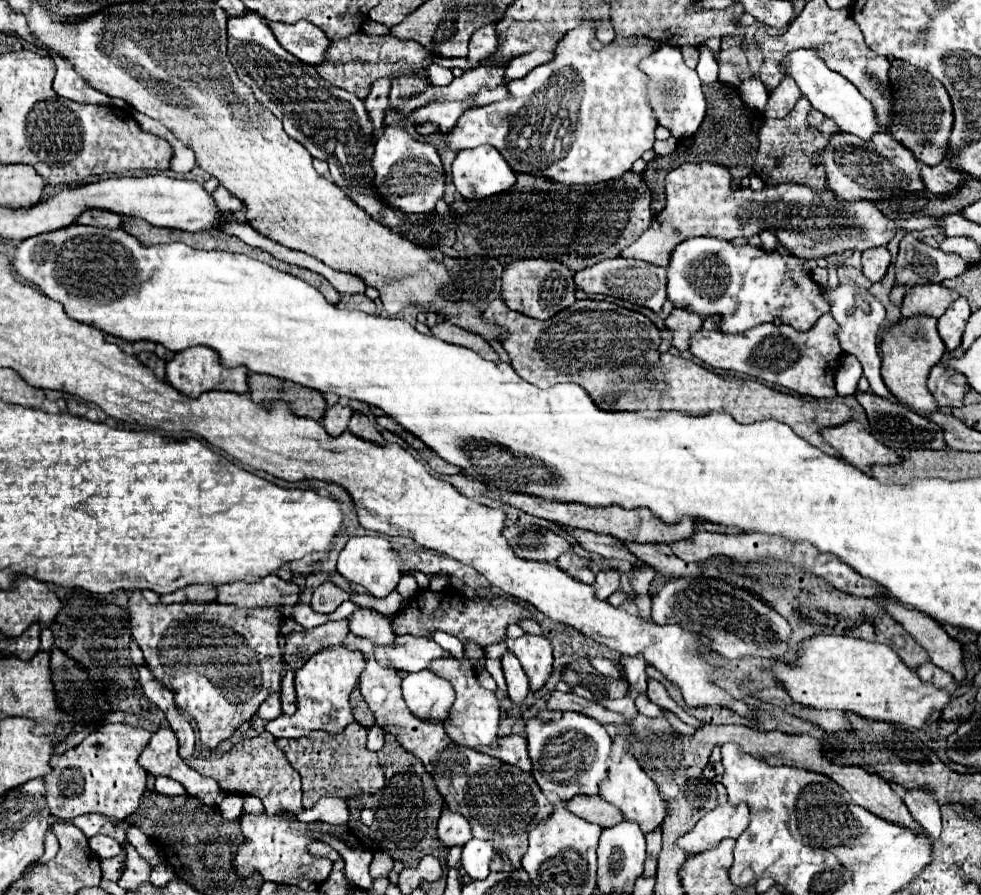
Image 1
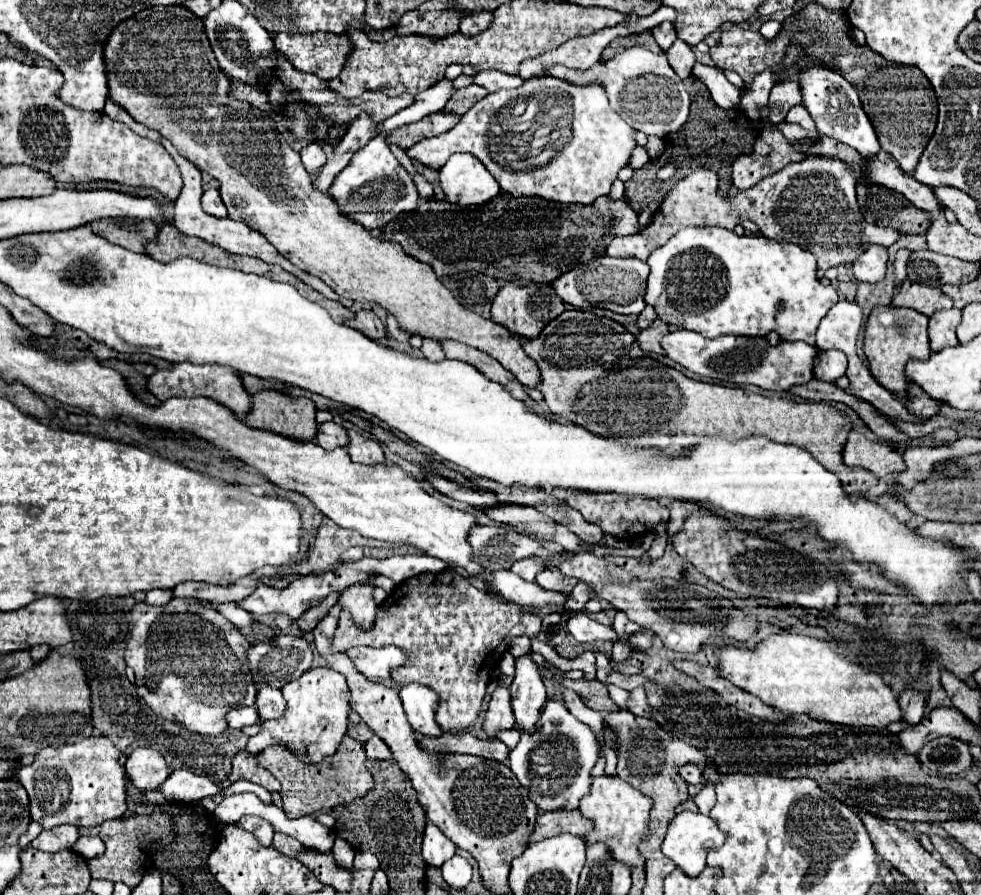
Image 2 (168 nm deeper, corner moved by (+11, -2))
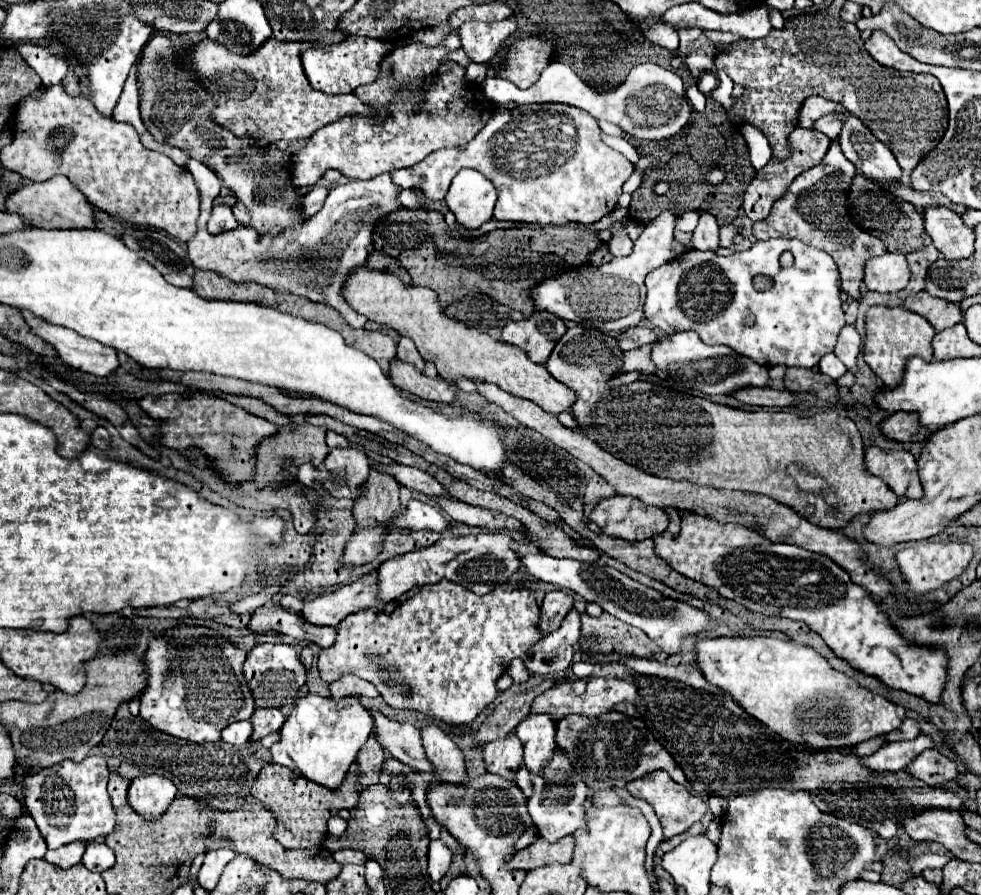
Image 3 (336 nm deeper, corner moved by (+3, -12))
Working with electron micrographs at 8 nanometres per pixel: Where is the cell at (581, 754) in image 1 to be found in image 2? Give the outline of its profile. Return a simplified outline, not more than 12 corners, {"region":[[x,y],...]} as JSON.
{"region":[[550,700],[510,770],[540,814],[590,790],[594,732]]}

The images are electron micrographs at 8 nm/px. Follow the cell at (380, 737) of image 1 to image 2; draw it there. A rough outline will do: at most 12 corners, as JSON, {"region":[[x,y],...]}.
{"region":[[372,736],[364,748],[368,758],[392,760],[388,746]]}

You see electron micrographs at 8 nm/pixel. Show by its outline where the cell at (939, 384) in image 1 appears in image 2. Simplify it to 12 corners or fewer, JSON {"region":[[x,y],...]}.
{"region":[[918,384],[908,386],[906,408],[924,418],[940,412],[942,402]]}

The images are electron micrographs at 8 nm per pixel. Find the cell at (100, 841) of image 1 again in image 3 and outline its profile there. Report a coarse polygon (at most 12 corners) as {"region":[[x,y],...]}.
{"region":[[104,842],[86,846],[82,864],[104,872],[114,864],[114,852]]}

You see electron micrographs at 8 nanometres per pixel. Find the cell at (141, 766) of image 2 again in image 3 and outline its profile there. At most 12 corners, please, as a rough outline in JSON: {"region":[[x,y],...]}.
{"region":[[164,776],[130,782],[128,804],[158,820],[176,796]]}

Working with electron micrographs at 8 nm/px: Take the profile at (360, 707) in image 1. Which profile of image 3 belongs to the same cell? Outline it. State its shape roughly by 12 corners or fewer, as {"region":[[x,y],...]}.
{"region":[[372,734],[358,754],[360,792],[378,782],[386,754]]}

